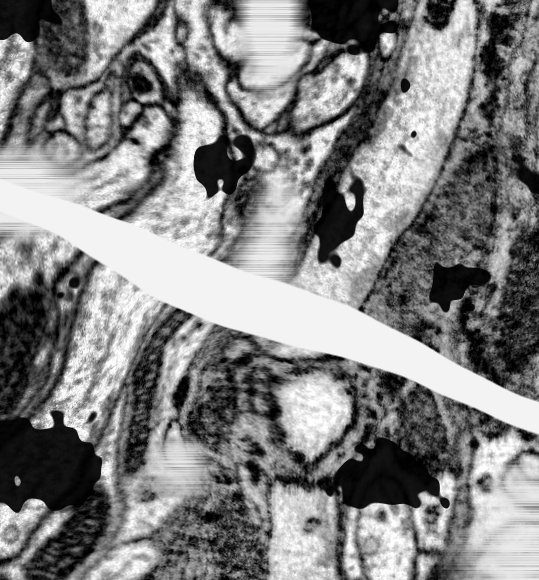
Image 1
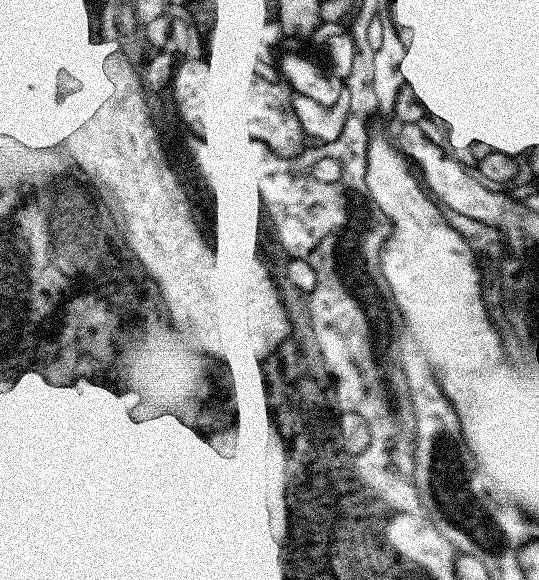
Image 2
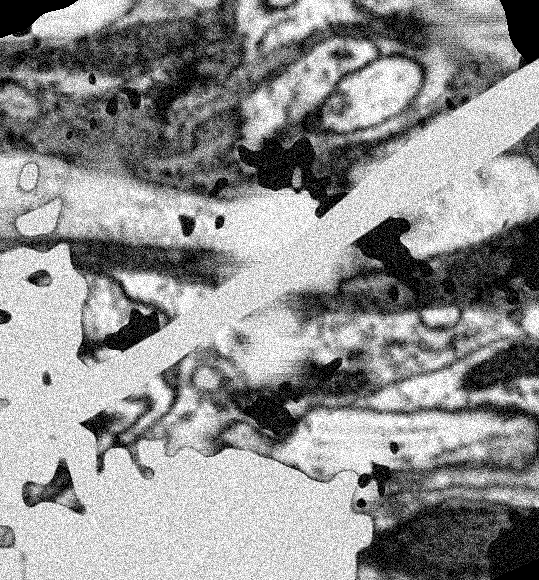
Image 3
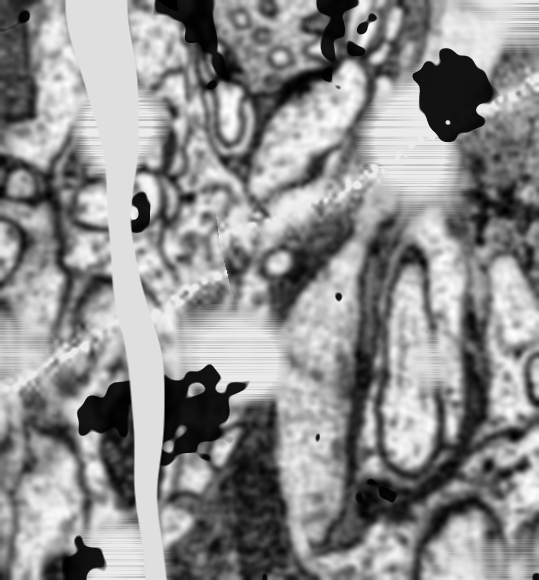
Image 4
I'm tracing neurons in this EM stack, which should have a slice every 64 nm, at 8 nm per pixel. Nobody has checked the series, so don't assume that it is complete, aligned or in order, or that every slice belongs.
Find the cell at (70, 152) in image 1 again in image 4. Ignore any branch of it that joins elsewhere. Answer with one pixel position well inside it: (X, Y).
(21, 185)

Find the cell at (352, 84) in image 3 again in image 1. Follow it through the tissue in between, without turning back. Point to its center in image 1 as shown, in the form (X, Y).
(389, 548)

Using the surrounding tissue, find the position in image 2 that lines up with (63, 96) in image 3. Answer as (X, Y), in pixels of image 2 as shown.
(33, 195)

